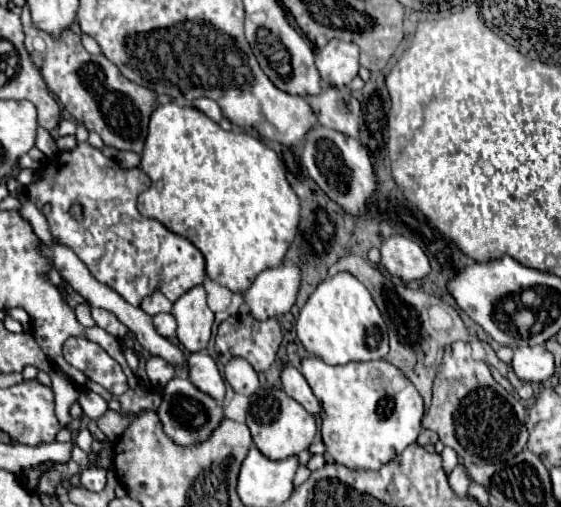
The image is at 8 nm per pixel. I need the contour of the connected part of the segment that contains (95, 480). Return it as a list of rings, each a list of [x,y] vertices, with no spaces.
[[[89,467],[81,473],[81,485],[89,491],[103,491],[107,485],[107,471],[101,467]]]

